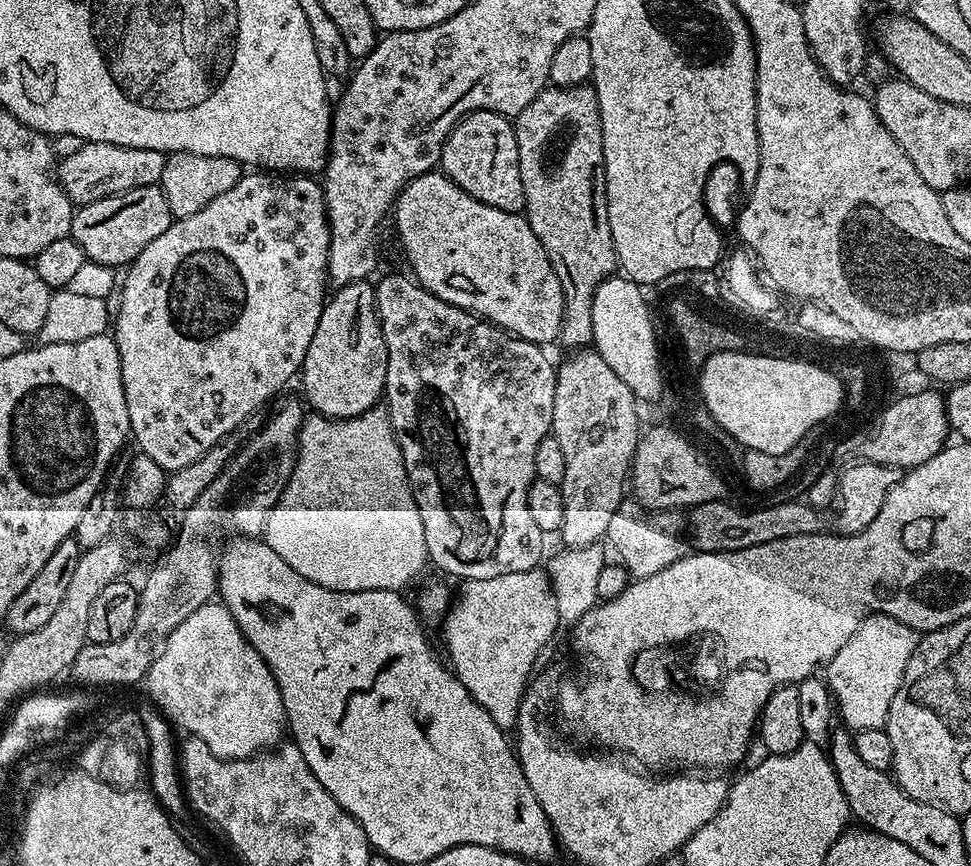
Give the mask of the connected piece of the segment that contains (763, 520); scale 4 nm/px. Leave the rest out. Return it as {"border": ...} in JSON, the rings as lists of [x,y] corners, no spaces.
{"border":[[[723,499],[697,504],[686,516],[686,536],[691,547],[697,552],[737,552],[746,550],[746,546],[762,546],[762,542],[774,542],[778,538],[790,538],[798,534],[814,534],[821,531],[820,516],[817,509],[807,502],[799,504],[796,500],[784,500],[781,504],[772,504],[769,508],[756,508],[753,512],[743,512],[732,504],[724,504]]]}

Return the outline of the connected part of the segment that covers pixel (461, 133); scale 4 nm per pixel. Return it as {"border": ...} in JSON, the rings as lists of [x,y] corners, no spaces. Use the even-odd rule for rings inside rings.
{"border":[[[472,112],[459,120],[446,138],[440,155],[439,171],[452,181],[470,198],[486,202],[498,210],[523,213],[524,191],[522,174],[518,166],[518,142],[513,121],[497,112]]]}

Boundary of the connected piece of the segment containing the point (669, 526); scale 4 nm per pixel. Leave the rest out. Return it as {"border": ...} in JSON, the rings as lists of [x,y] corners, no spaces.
{"border":[[[632,498],[621,500],[618,510],[614,510],[614,518],[610,518],[606,540],[607,543],[612,543],[612,548],[616,551],[615,559],[637,580],[650,574],[658,574],[658,570],[670,566],[686,552],[681,513],[676,510],[667,512],[646,510]]]}

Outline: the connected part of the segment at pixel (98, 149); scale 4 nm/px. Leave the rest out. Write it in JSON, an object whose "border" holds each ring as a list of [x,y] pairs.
{"border":[[[86,142],[82,150],[63,157],[55,165],[54,175],[60,189],[72,199],[73,205],[98,202],[98,198],[110,198],[126,190],[138,190],[142,186],[157,187],[162,178],[162,166],[166,155],[158,150],[142,150],[138,146],[114,146],[106,142]]]}

